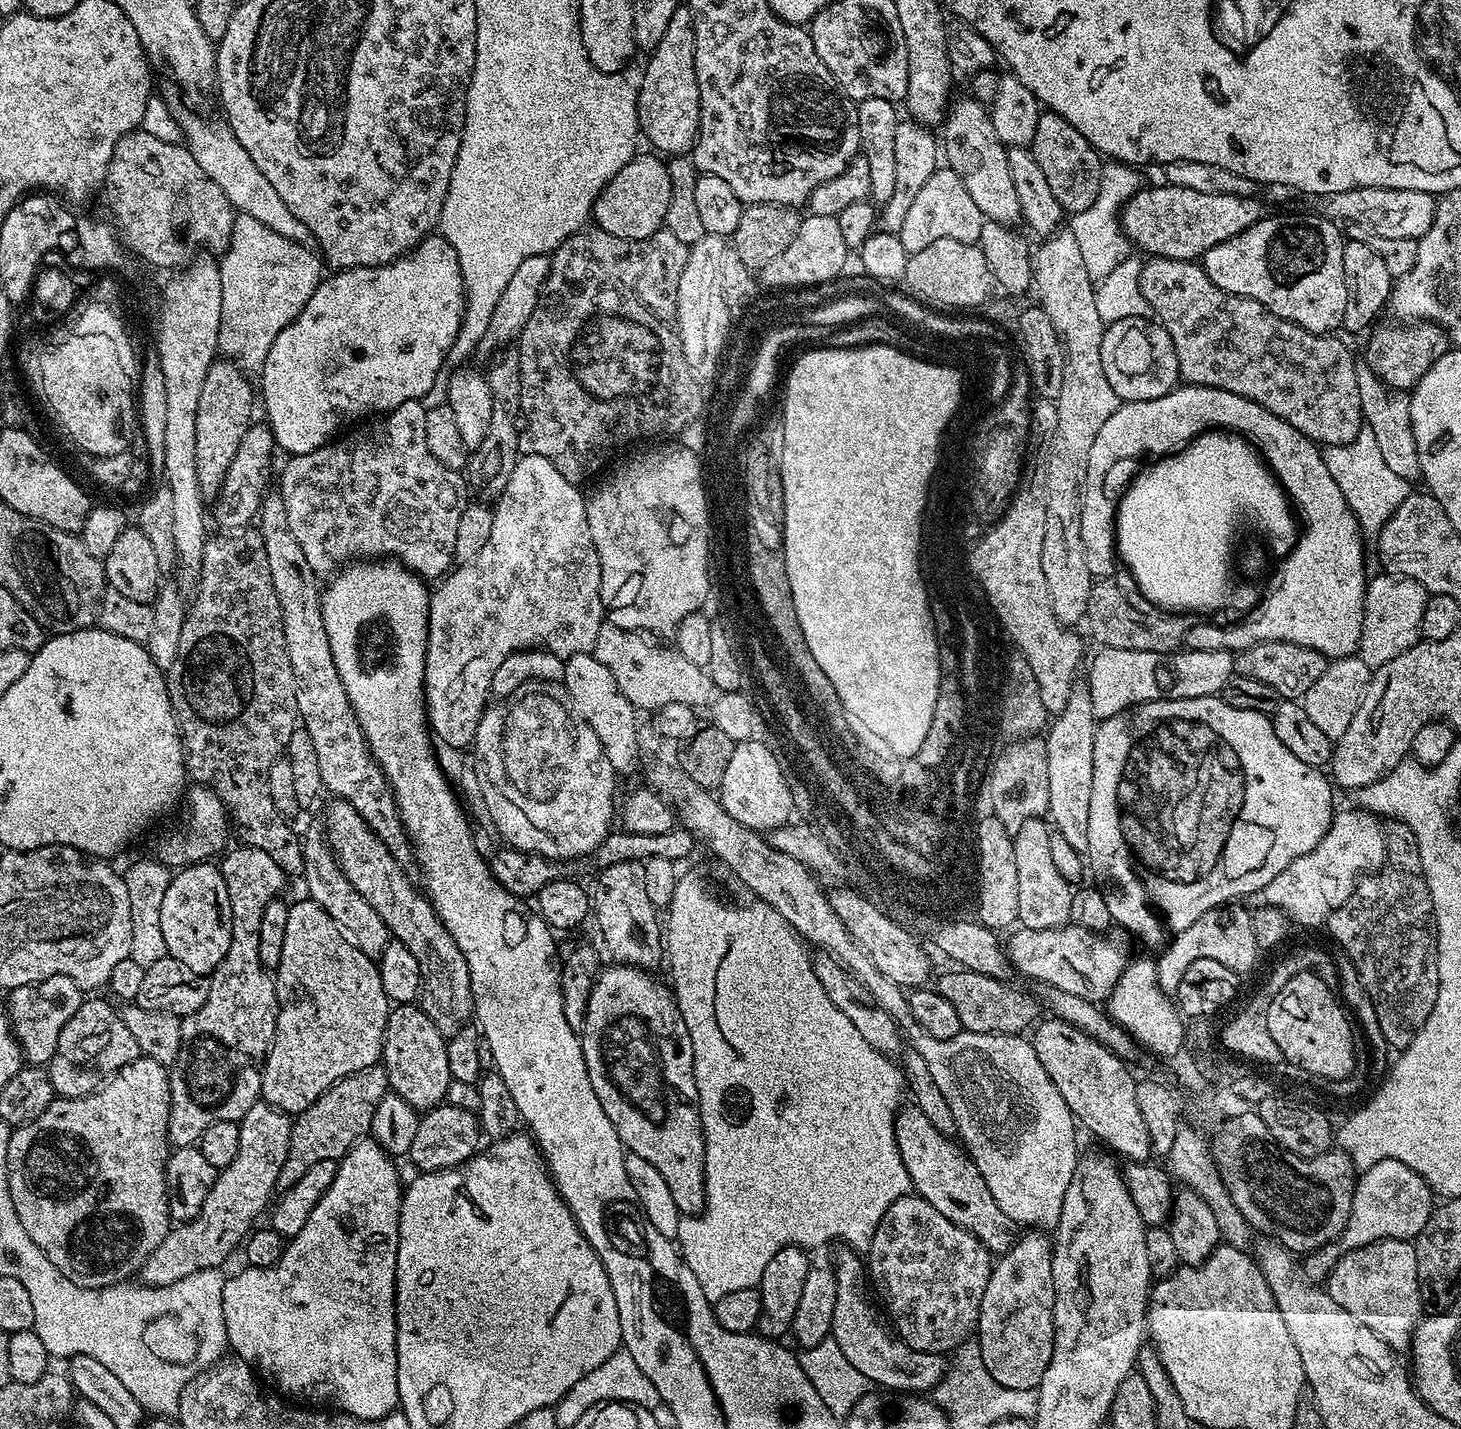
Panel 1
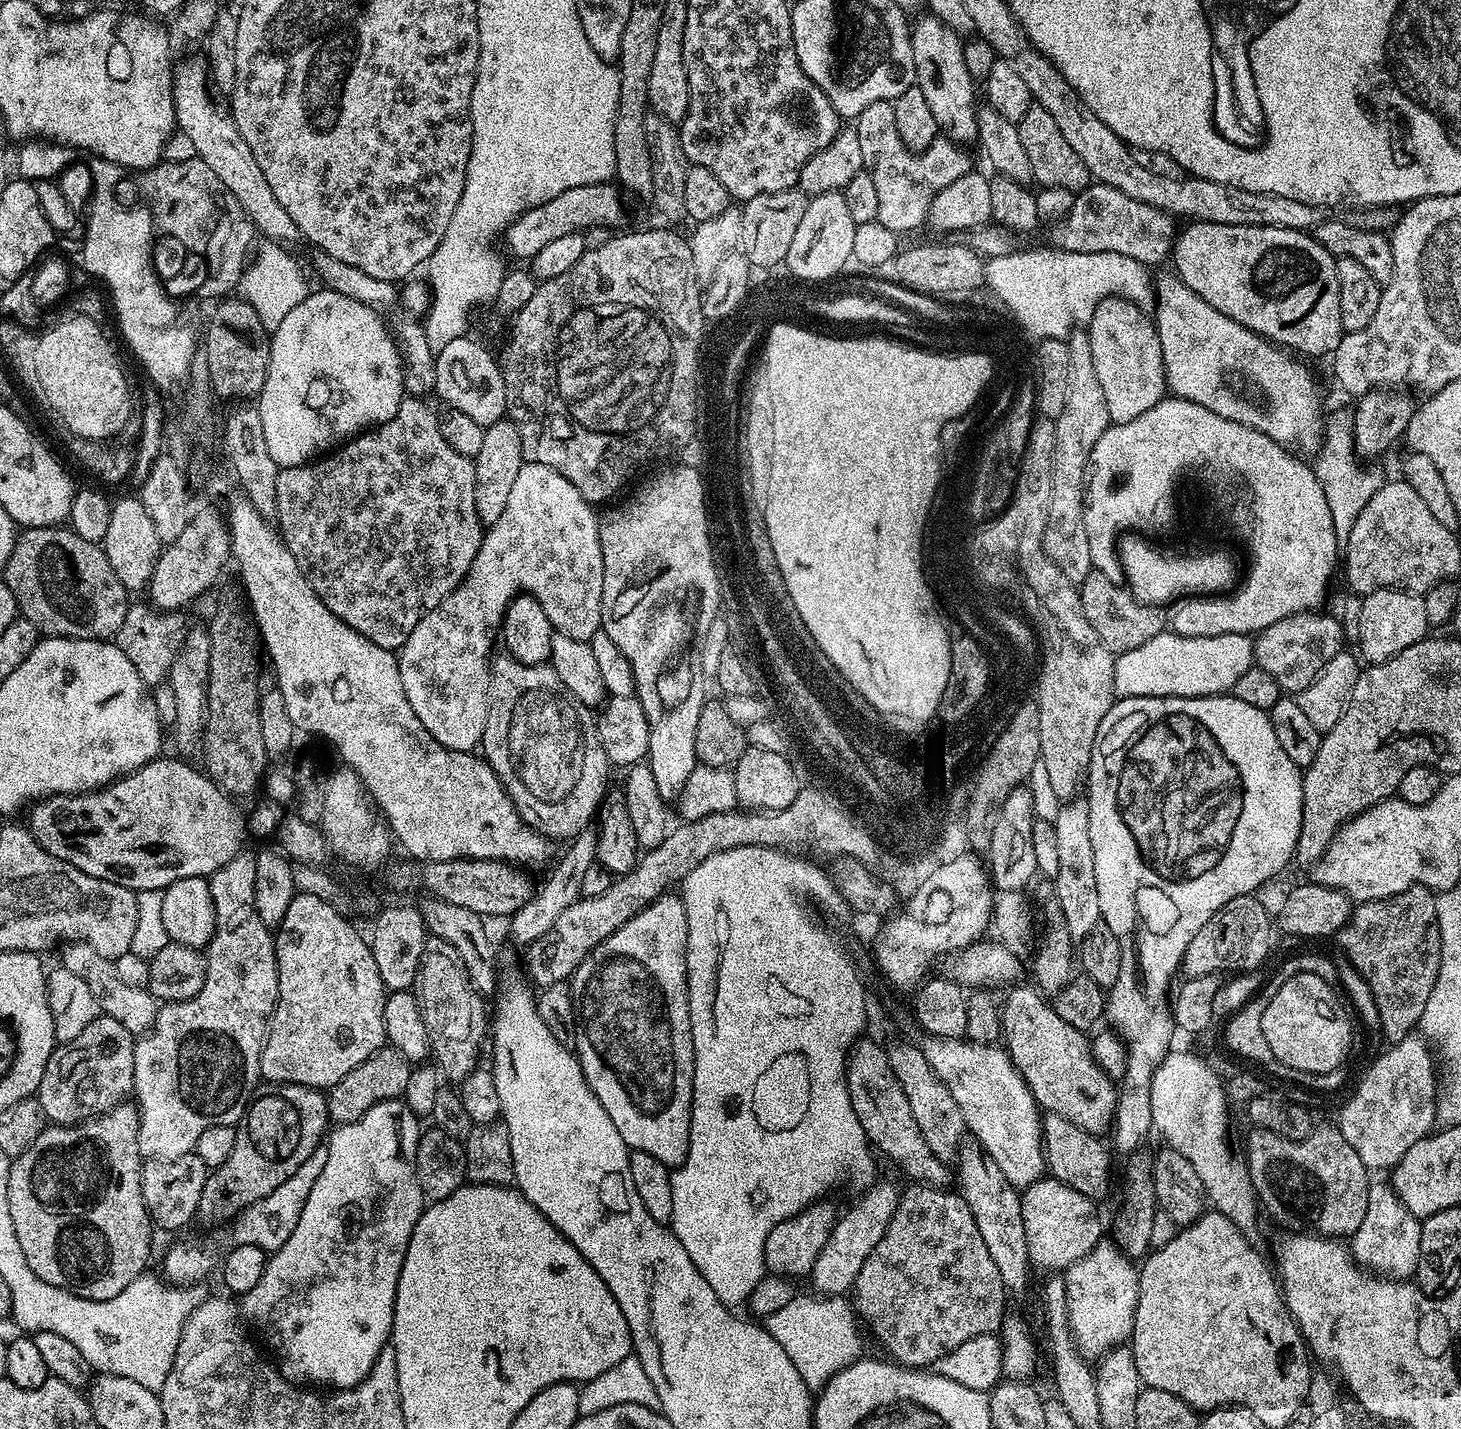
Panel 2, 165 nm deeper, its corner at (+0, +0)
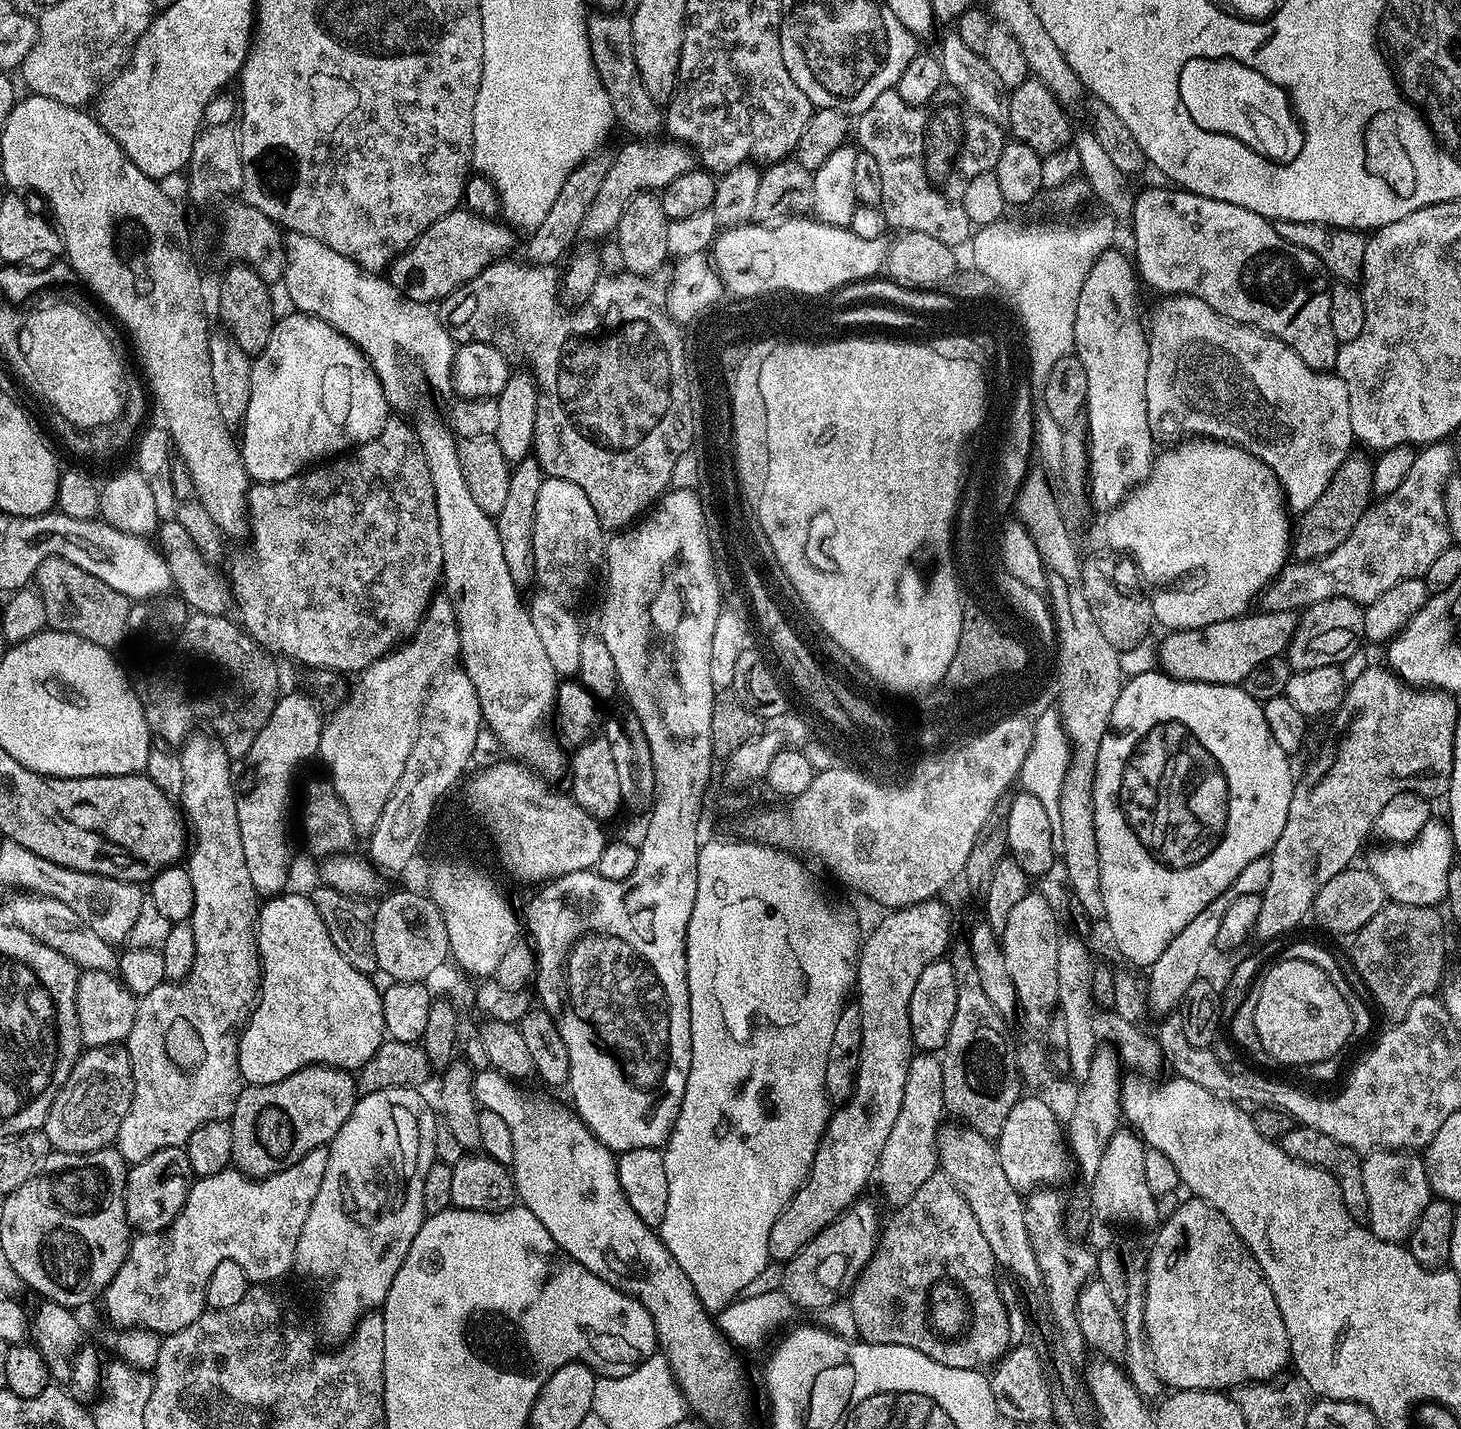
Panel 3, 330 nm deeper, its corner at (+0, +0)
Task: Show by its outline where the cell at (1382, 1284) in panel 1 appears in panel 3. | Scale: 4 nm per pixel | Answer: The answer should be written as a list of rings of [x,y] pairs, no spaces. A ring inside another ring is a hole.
[[[1377,1150],[1363,1157],[1360,1169],[1362,1182],[1366,1186],[1367,1227],[1386,1242],[1399,1244],[1407,1241],[1422,1210],[1426,1210],[1434,1196],[1423,1155],[1412,1150]]]

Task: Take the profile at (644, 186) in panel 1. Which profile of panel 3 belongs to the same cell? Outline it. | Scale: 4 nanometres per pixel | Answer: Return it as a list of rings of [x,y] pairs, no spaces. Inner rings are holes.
[[[461,206],[434,221],[405,252],[401,252],[388,265],[386,278],[407,300],[426,305],[439,302],[455,288],[461,288],[470,278],[486,270],[486,266],[505,259],[511,253],[508,251],[515,246],[517,233],[507,223],[499,223],[492,225],[477,212]]]

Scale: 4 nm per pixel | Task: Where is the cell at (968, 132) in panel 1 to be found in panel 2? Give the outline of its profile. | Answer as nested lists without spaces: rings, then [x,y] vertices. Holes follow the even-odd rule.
[[[924,14],[920,18],[921,20],[917,24],[913,23],[910,28],[912,61],[916,71],[915,87],[922,90],[926,103],[930,105],[937,129],[947,139],[961,146],[968,146],[968,143],[971,145],[978,134],[976,121],[978,88],[970,70],[966,70],[964,40],[950,26],[944,25],[938,17]]]

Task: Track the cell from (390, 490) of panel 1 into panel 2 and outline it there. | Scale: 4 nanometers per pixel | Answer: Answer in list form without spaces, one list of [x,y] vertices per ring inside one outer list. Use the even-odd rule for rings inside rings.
[[[406,398],[398,406],[398,414],[390,418],[390,422],[380,424],[359,436],[349,439],[339,445],[335,450],[321,455],[315,462],[299,464],[293,468],[281,468],[278,474],[278,486],[276,487],[276,514],[275,523],[278,525],[280,537],[284,539],[284,545],[294,554],[294,562],[302,570],[306,582],[318,594],[318,598],[335,614],[346,626],[350,626],[358,634],[370,638],[374,646],[382,646],[398,650],[410,638],[414,626],[430,610],[434,610],[448,595],[455,590],[464,580],[464,575],[470,570],[474,558],[480,549],[480,543],[484,541],[485,525],[481,523],[478,511],[475,509],[475,462],[473,457],[458,454],[458,450],[452,449],[442,438],[440,429],[440,417],[437,409],[424,404],[420,398]]]

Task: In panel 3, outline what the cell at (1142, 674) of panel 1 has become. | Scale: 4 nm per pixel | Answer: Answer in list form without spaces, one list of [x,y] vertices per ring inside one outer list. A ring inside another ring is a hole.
[[[1252,610],[1226,622],[1214,622],[1214,626],[1165,635],[1162,646],[1160,644],[1158,648],[1158,658],[1163,671],[1175,680],[1240,686],[1243,685],[1246,674],[1266,662],[1266,658],[1284,656],[1287,653],[1299,621],[1299,615],[1290,610]]]

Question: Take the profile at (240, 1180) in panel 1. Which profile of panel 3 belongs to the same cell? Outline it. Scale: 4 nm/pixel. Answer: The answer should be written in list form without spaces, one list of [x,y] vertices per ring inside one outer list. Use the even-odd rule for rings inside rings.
[[[311,1064],[309,1068],[290,1074],[290,1078],[282,1078],[282,1082],[241,1087],[240,1096],[230,1117],[234,1138],[232,1164],[248,1178],[269,1176],[294,1166],[294,1162],[306,1158],[310,1150],[331,1144],[338,1130],[342,1130],[346,1118],[350,1118],[357,1099],[357,1077],[351,1071],[329,1068],[327,1064]]]

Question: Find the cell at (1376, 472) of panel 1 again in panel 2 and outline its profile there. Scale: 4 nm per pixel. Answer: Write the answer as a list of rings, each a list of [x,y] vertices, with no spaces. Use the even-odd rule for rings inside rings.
[[[1351,407],[1338,408],[1325,415],[1323,442],[1313,459],[1313,472],[1326,497],[1326,504],[1334,520],[1334,532],[1337,547],[1342,548],[1349,541],[1351,527],[1358,514],[1370,498],[1384,483],[1372,470],[1362,468],[1353,446],[1353,414]]]

